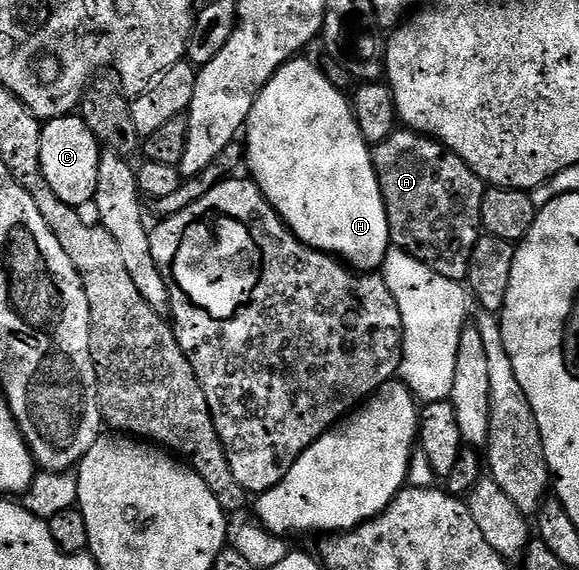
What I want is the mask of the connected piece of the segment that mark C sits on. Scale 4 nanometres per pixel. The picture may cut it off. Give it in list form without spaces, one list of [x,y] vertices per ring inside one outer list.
[[[78,114],[47,121],[42,127],[42,174],[46,174],[50,190],[54,190],[54,194],[58,194],[58,198],[72,208],[82,206],[82,202],[95,200],[101,151],[102,145]]]

